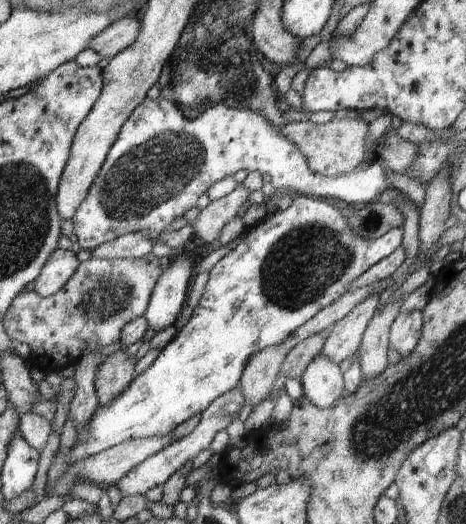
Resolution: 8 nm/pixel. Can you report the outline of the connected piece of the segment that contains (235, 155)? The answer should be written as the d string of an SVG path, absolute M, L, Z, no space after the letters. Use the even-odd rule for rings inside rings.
M160 96L156 100L146 98L124 122L116 142L112 144L100 174L94 178L90 192L78 206L72 221L78 244L83 250L92 251L98 246L112 242L120 236L140 233L144 229L158 235L172 231L172 223L184 218L186 212L195 208L198 198L210 190L210 186L234 176L239 170L267 174L276 189L296 190L300 194L314 198L337 198L354 208L378 201L379 195L390 190L388 176L375 161L369 168L356 170L346 175L334 177L318 176L310 170L306 156L294 142L284 138L278 128L258 110L236 108L218 103L208 107L198 116L188 116L178 106L178 102Z

